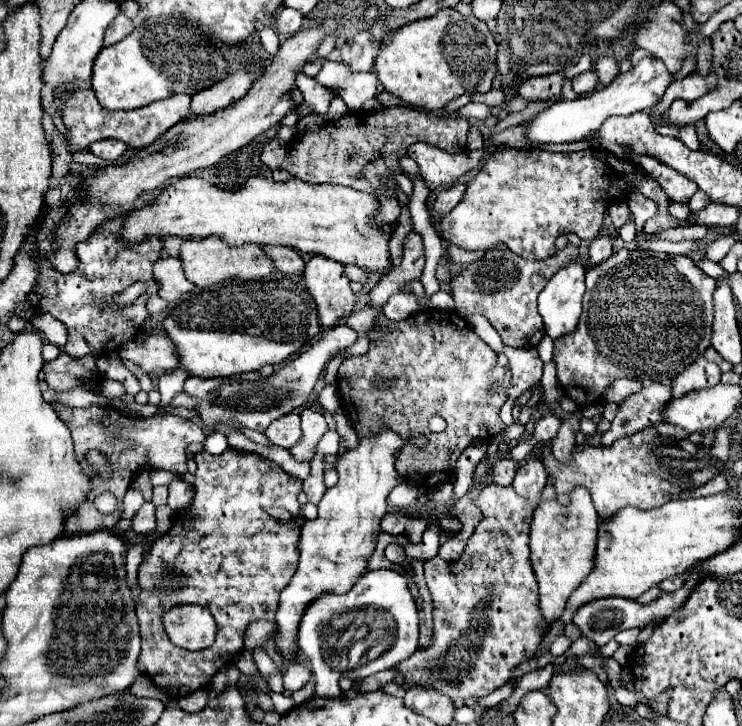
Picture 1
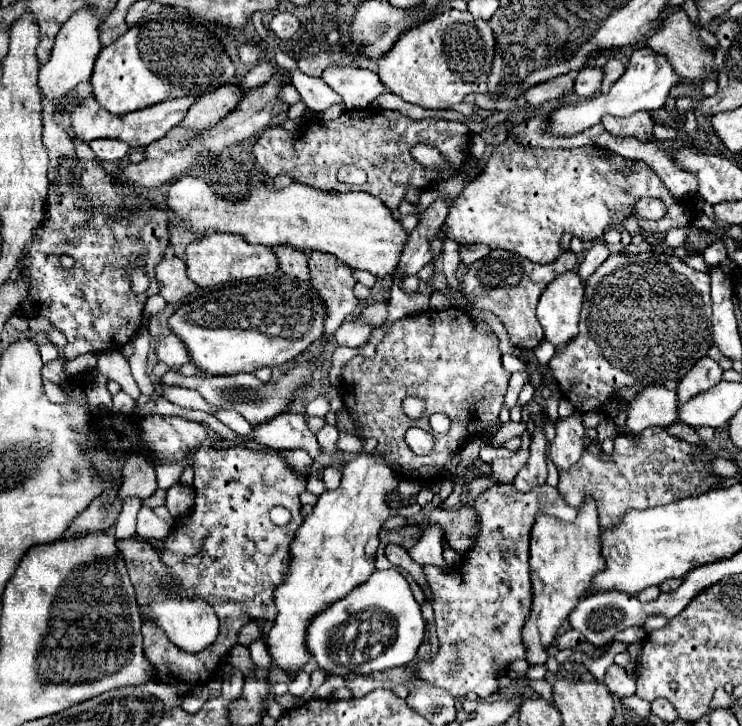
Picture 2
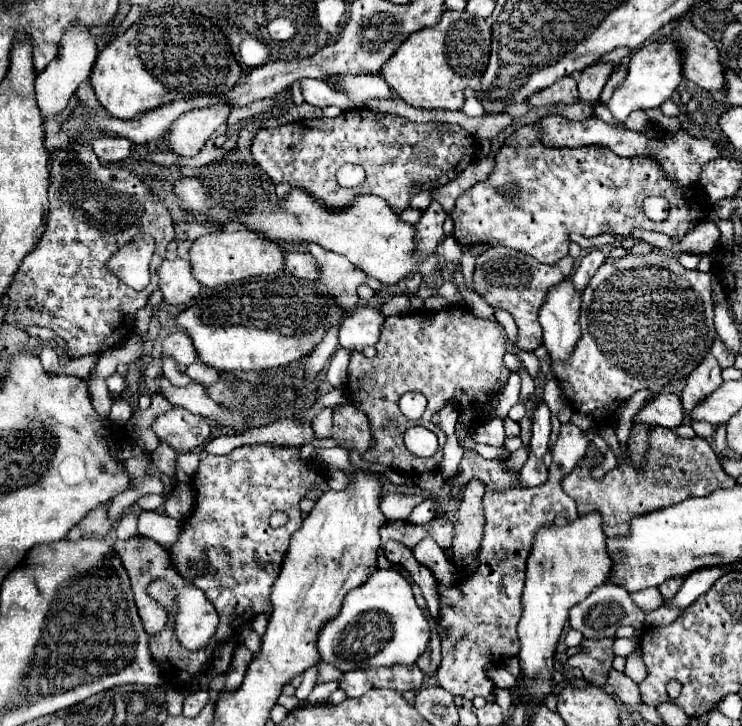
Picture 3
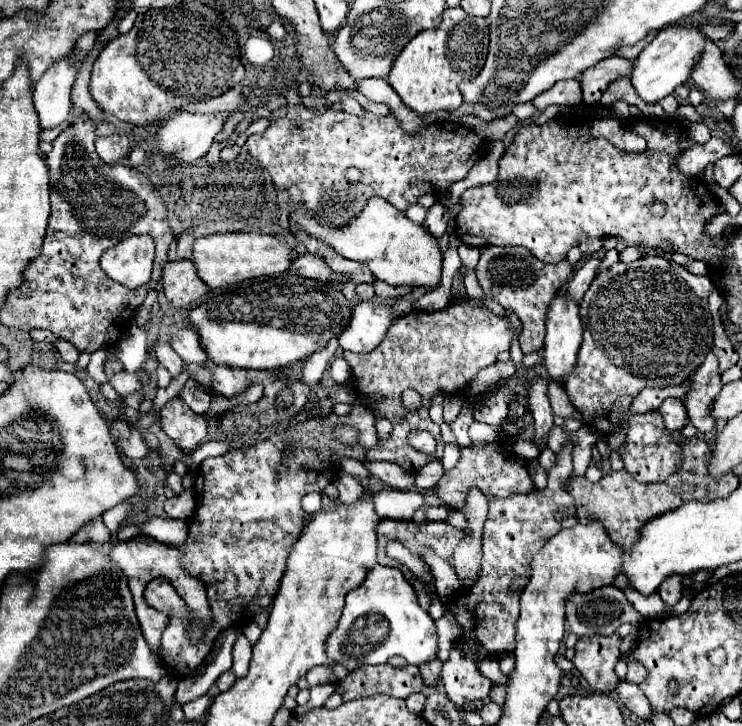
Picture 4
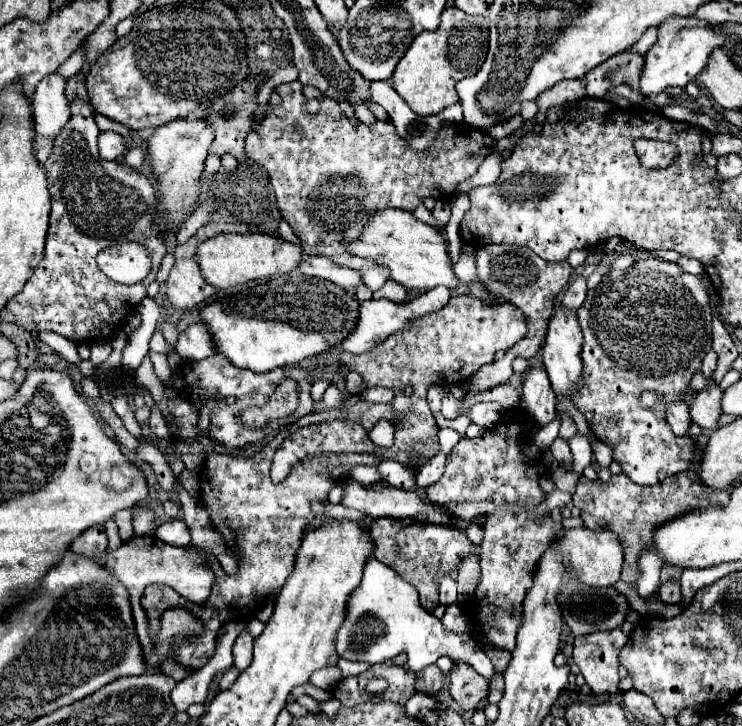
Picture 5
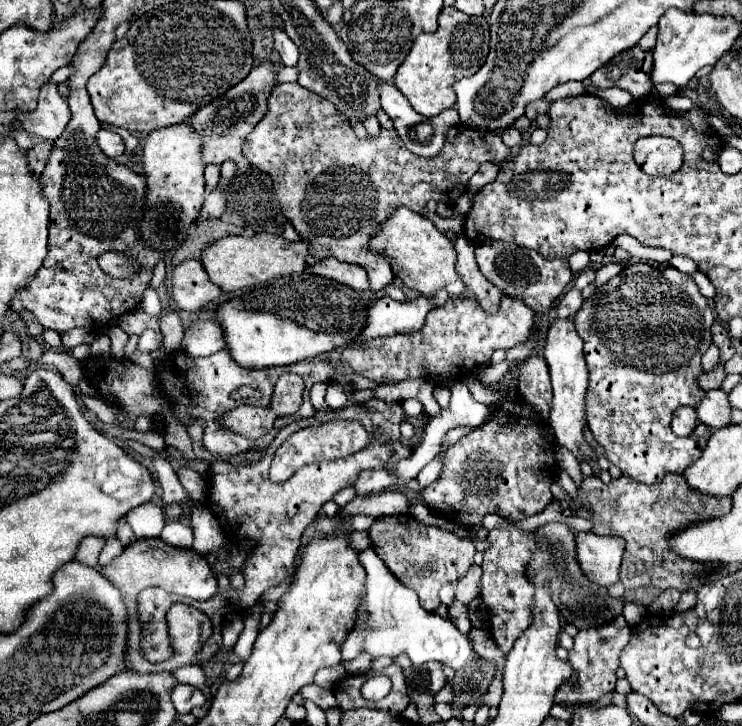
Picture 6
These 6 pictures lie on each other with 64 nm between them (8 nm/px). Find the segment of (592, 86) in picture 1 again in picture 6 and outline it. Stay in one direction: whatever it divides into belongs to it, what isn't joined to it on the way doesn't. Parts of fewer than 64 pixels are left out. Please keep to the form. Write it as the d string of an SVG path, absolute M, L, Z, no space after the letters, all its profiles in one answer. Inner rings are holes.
M634 46L620 52L620 56L612 58L604 68L598 68L590 76L590 82L596 88L624 88L634 98L642 98L652 92L652 62L652 50Z

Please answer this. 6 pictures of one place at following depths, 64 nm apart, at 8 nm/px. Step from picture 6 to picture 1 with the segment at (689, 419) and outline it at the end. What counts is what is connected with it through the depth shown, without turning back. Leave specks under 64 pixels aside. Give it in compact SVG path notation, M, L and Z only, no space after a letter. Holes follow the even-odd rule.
M652 382L634 396L626 398L620 404L612 428L602 436L602 444L610 446L614 440L640 432L648 426L664 422L664 408L672 400L672 388Z

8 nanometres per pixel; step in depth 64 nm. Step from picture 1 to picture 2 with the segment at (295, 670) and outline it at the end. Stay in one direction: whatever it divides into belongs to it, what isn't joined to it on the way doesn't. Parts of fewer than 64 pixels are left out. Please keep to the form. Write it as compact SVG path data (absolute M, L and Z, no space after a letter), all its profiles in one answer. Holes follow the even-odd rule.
M304 670L296 672L294 674L294 680L288 686L290 686L290 694L296 696L296 698L300 698L308 690L308 686L310 686L310 674L304 672Z

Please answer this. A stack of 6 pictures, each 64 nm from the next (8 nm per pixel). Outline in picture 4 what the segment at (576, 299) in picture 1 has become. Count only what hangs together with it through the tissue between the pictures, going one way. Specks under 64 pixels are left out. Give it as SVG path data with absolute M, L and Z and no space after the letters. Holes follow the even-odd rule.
M558 294L546 316L546 340L544 340L544 366L550 378L562 384L576 366L576 356L582 344L582 324L578 316L578 304Z

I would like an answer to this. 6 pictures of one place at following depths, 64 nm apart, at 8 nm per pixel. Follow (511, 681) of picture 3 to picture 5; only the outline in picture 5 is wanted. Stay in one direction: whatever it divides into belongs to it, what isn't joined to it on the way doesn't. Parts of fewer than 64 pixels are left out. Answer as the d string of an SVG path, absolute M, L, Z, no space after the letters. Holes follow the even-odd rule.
M368 558L364 580L350 596L348 616L336 638L336 652L340 658L370 664L380 664L388 658L398 656L400 652L406 652L410 662L408 666L414 672L436 664L440 656L448 656L452 662L470 664L478 674L490 680L494 676L494 666L490 658L476 648L474 642L476 640L472 636L446 630L432 612L426 612L420 606L418 592L412 584L404 582L396 570L388 568L380 560Z

